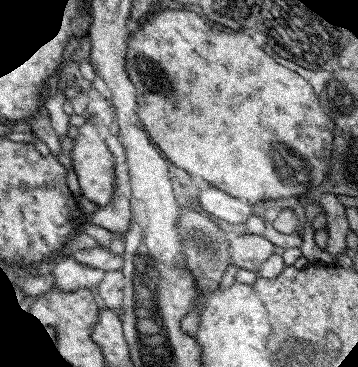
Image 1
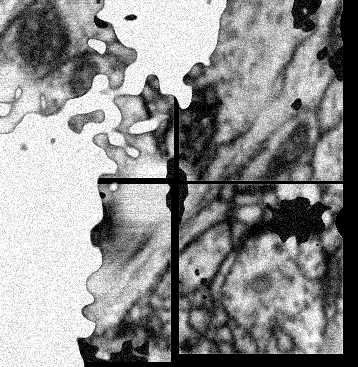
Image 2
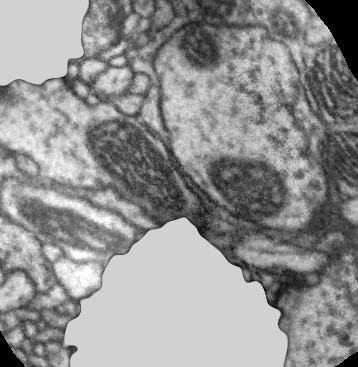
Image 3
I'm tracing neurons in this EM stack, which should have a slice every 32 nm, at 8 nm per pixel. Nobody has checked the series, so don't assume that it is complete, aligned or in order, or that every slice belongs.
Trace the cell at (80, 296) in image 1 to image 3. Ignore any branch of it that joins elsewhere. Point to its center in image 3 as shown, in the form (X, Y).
(7, 244)

